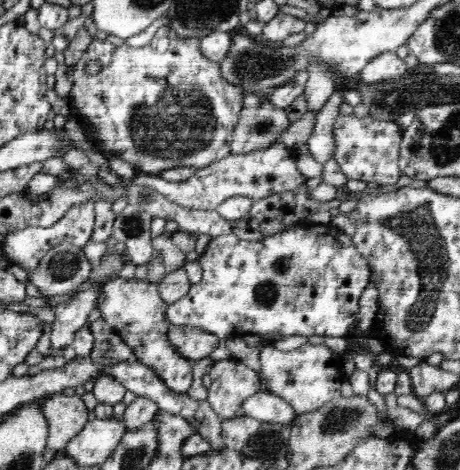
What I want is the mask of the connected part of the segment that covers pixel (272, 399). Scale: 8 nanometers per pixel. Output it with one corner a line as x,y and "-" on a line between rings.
266,391
250,396
242,404
242,412
246,417
285,425
290,425
295,417
299,417
299,414
282,397

